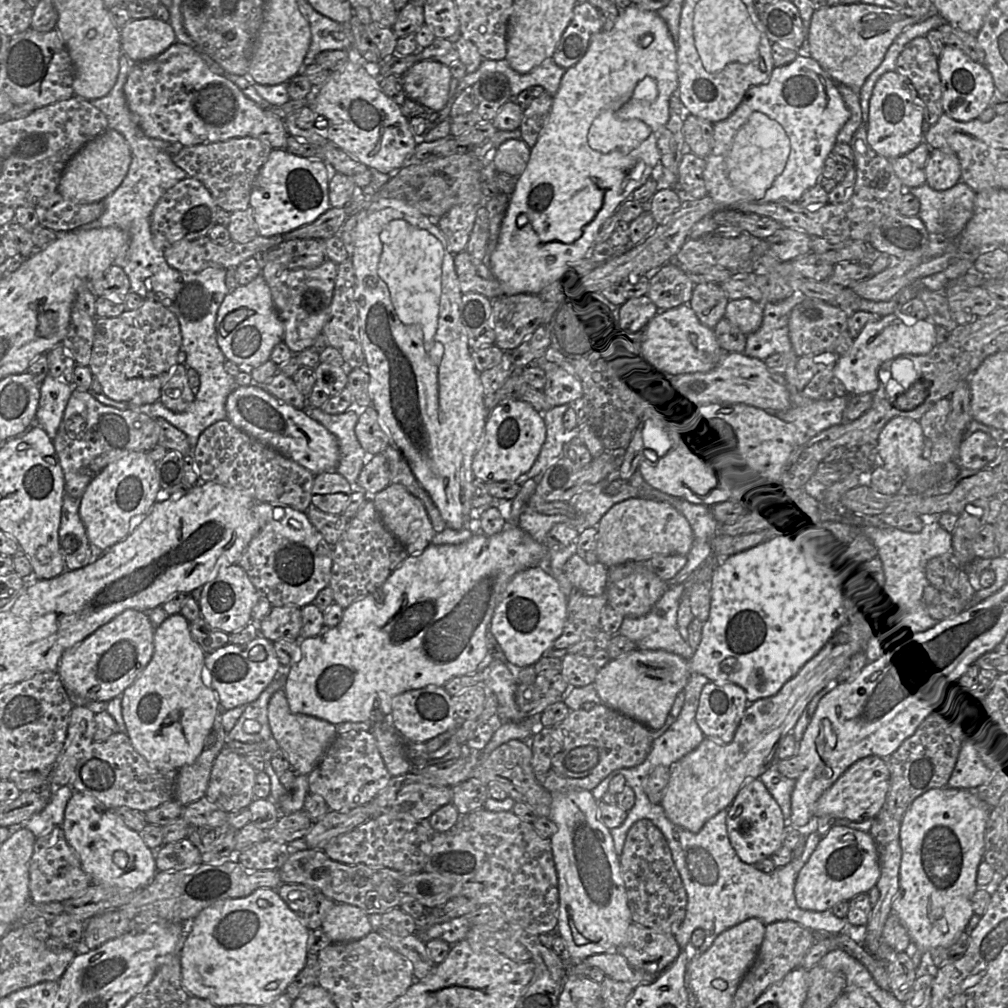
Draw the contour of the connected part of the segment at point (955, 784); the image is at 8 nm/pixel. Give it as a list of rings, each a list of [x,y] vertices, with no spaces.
[[[968,723],[967,736],[966,739],[964,740],[962,749],[957,758],[955,767],[953,769],[953,772],[948,781],[947,786],[949,788],[955,789],[975,790],[977,787],[988,783],[992,779],[993,774],[994,772],[983,763],[983,761],[978,755],[976,745],[972,739],[972,736],[970,736],[969,733],[969,723]]]

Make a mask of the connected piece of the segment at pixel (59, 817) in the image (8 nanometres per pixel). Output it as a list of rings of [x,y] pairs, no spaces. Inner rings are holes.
[[[69,786],[54,787],[48,805],[19,827],[29,829],[37,838],[48,834],[56,826],[62,827],[65,808],[74,792]]]

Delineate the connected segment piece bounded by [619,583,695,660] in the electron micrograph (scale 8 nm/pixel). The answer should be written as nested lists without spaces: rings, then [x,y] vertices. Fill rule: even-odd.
[[[683,584],[669,586],[647,615],[624,617],[619,633],[634,642],[638,650],[663,650],[685,660],[691,659],[695,650],[682,639],[677,627],[677,612],[684,592]]]

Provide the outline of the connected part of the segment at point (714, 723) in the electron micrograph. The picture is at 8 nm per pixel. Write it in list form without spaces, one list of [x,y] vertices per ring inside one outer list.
[[[708,682],[700,693],[696,722],[705,737],[729,743],[748,705],[746,692],[740,686]]]

